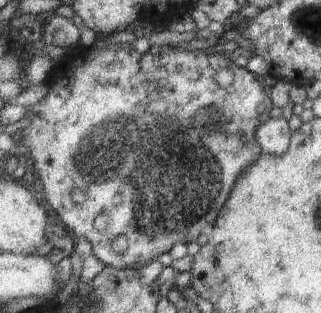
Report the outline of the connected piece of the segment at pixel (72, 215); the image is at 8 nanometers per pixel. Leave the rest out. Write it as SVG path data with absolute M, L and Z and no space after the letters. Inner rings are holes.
M96 34L94 43L87 50L85 62L78 61L73 63L69 56L59 62L57 67L54 67L55 72L46 81L48 84L46 95L36 104L26 107L28 112L25 119L29 119L29 125L21 128L23 154L28 154L34 159L34 173L42 181L44 199L51 205L53 212L59 215L65 226L73 231L77 238L83 237L86 239L91 245L92 252L107 266L119 269L138 268L140 265L157 260L157 257L163 255L163 253L169 253L177 243L187 244L195 242L195 239L200 234L199 229L205 229L207 225L211 225L215 221L215 217L217 217L221 205L225 203L225 199L229 195L229 189L231 189L235 177L239 175L239 171L243 167L247 167L247 165L250 166L250 163L254 162L262 152L259 144L255 141L254 131L260 123L269 118L269 110L273 107L273 104L268 97L267 82L251 75L245 68L235 66L230 57L225 59L225 57L221 57L217 53L205 54L201 50L177 49L173 44L154 44L151 46L151 49L142 54L136 51L134 46L127 45L127 42L111 43L109 34ZM222 67L229 69L233 74L232 86L226 89L219 87L213 78L216 71ZM75 189L83 190L86 193L86 199L81 204L75 205L73 199L71 199ZM101 213L108 216L104 232L95 228L95 219ZM119 235L126 236L128 240L128 247L123 254L113 252L109 245Z

